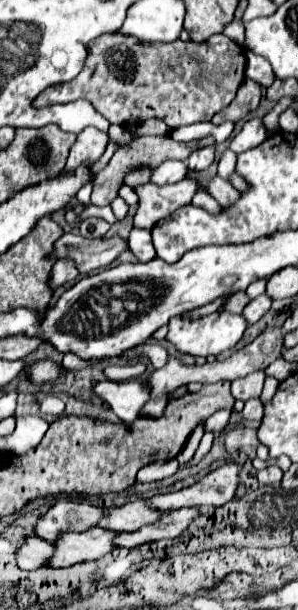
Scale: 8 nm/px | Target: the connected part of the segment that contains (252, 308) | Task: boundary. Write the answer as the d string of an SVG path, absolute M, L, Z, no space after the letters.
M260 295L260 297L252 299L252 301L246 305L246 309L244 309L242 315L246 317L248 323L256 323L256 321L270 309L270 305L272 305L272 299L270 299L268 295Z

